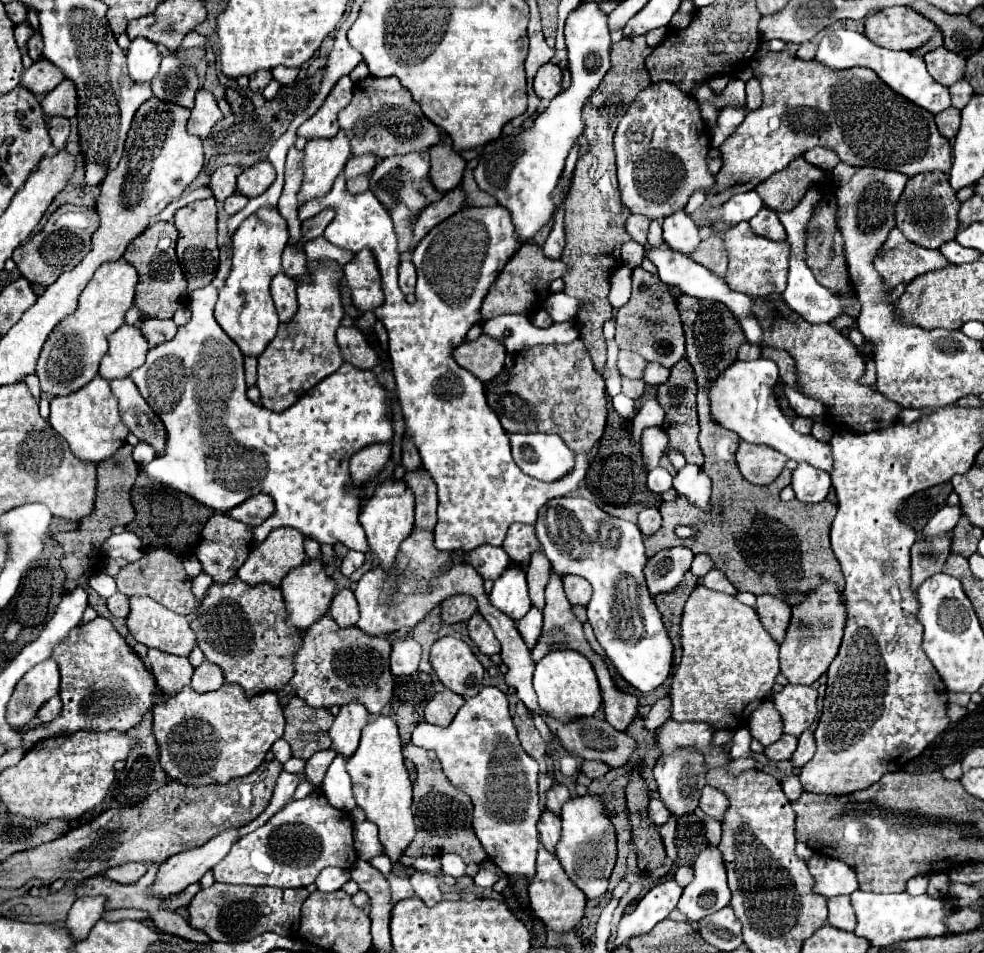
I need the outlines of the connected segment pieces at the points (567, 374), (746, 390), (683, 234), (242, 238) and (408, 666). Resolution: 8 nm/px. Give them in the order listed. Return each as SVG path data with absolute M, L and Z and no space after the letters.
M580 339L568 345L536 345L522 349L516 355L514 365L506 371L508 379L494 377L486 383L486 397L508 433L558 433L572 451L592 449L602 437L606 423L606 387L602 375L592 367L588 351Z
M756 359L756 361L736 361L732 367L722 373L710 389L710 405L712 417L722 427L732 429L740 435L740 439L748 443L768 445L794 461L808 461L810 465L832 471L832 453L830 445L824 441L814 439L812 435L800 435L792 429L788 421L784 421L782 411L778 409L774 397L774 385L778 381L778 367L770 359Z
M684 211L672 213L664 219L664 241L672 251L692 255L700 245L700 235L696 225L692 223L690 215Z
M260 209L236 233L232 235L232 269L222 289L218 291L218 303L214 317L222 331L240 347L242 355L258 357L278 331L278 315L270 297L270 281L282 271L280 257L288 245L286 221L276 209Z
M398 639L392 645L390 669L394 677L408 677L418 671L420 645L414 639Z

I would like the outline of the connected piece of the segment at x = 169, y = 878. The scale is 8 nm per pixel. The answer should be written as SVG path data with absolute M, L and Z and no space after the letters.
M242 827L224 829L224 833L212 837L208 843L172 855L160 865L152 893L160 899L166 899L172 893L184 891L190 883L200 881L202 875L222 861L230 847L240 839L240 829Z

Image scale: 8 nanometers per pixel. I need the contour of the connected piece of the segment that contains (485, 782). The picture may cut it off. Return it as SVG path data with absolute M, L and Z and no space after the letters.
M482 687L478 695L470 697L458 709L448 727L440 729L422 721L412 733L412 743L434 749L450 783L470 795L474 803L472 827L488 859L508 877L532 879L536 875L536 851L540 847L536 823L542 813L536 789L538 763L522 749L516 737L506 695L496 687Z

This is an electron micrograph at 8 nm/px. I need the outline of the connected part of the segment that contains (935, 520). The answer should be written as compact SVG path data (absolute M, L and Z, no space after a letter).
M950 505L942 507L942 509L940 509L940 511L938 511L938 513L924 525L920 537L928 537L928 539L932 539L932 537L950 533L950 531L954 529L954 525L958 523L960 515L962 515L960 507L950 507Z

